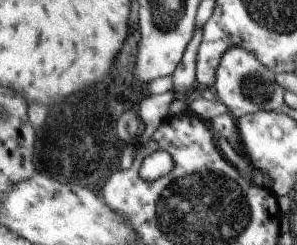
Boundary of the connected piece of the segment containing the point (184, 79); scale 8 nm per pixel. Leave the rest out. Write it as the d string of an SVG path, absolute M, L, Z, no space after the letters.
M204 25L197 26L194 38L190 41L189 48L185 50L185 56L181 64L177 66L172 75L173 89L180 91L185 96L191 92L192 86L197 81L197 58L201 42L203 41L203 28Z

